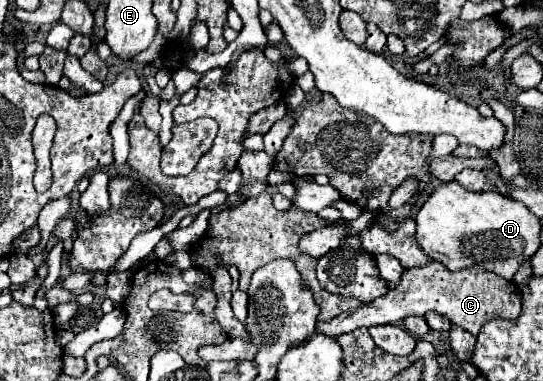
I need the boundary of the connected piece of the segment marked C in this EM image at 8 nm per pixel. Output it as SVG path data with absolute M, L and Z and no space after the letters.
M429 261L423 267L405 269L399 279L399 285L393 287L387 293L387 297L379 297L369 305L361 305L353 313L341 313L339 317L327 323L317 323L315 333L323 333L327 337L339 337L359 327L397 323L399 319L405 319L409 315L425 315L427 311L437 311L445 315L451 323L477 335L479 329L491 319L497 319L497 317L517 319L519 317L521 297L517 295L515 287L517 287L515 283L505 281L499 275L487 269L479 269L475 265L467 269L459 269L459 271L447 271L441 263Z

